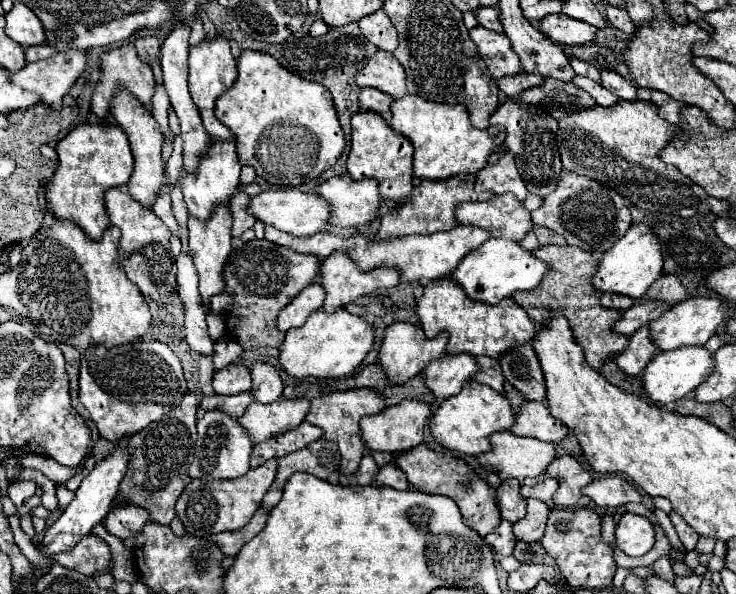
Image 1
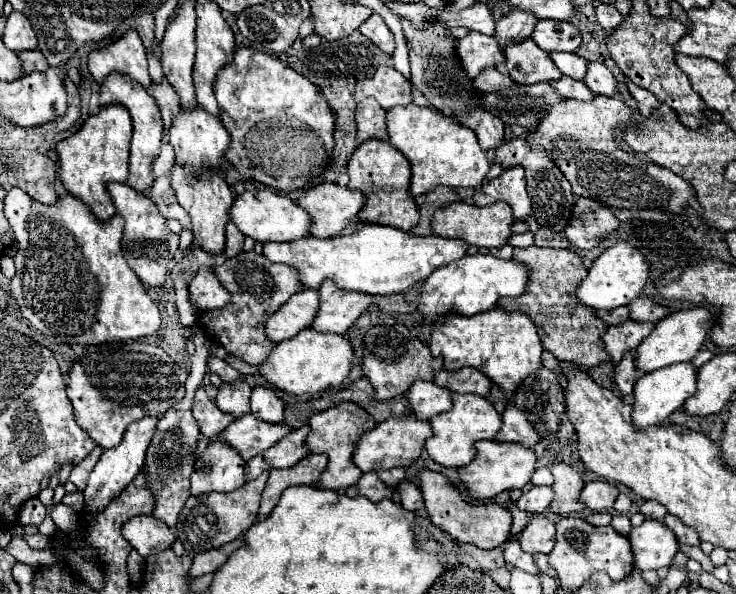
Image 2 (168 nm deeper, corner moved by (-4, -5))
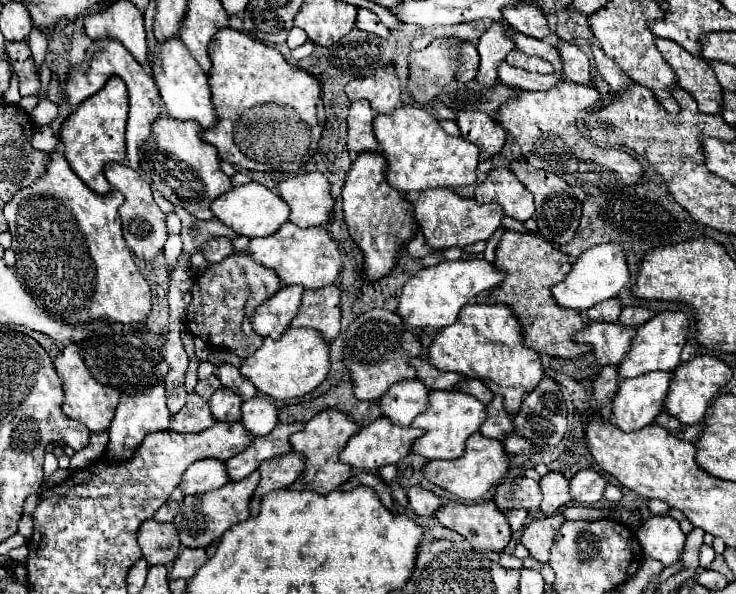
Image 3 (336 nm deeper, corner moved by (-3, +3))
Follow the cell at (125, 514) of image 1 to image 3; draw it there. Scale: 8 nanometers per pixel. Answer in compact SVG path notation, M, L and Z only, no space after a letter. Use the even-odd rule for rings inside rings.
M149 518L143 522L137 534L143 558L149 564L171 564L179 552L179 534L177 534L177 550L175 550L175 526L165 522L155 522Z

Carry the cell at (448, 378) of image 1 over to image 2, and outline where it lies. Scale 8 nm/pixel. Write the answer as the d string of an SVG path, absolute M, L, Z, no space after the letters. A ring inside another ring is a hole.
M416 380L406 392L412 416L418 420L430 420L436 414L448 412L452 406L450 392L446 388L436 386L434 382Z

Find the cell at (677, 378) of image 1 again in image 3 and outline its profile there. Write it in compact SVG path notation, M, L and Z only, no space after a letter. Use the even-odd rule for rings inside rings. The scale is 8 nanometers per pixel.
M645 374L639 378L627 378L619 384L619 390L613 400L615 424L625 430L641 430L647 424L653 424L655 416L663 410L671 386L671 374Z

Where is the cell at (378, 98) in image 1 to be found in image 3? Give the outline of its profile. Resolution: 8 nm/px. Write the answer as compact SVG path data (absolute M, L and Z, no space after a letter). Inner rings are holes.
M353 102L349 108L347 124L349 124L349 134L347 134L347 148L353 152L379 152L379 142L373 134L373 118L375 112L371 110L369 102Z

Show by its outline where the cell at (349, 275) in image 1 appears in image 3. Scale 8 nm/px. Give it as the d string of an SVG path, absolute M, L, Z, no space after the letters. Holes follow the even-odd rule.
M323 286L319 290L305 290L299 314L293 318L291 328L313 328L333 342L339 334L341 320L341 290L339 286Z

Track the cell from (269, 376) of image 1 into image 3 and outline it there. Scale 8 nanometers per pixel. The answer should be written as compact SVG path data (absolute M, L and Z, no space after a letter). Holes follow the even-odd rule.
M257 394L255 398L243 402L241 410L243 410L241 420L245 428L251 430L251 434L255 436L265 436L277 426L277 408L273 400L269 400L263 394Z

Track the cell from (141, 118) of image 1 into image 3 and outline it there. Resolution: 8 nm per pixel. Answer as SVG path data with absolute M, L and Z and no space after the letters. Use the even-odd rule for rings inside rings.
M101 40L101 42L93 42L91 48L87 50L85 62L79 68L71 68L69 72L69 84L65 88L65 94L69 96L69 104L77 106L83 100L87 100L89 96L97 94L109 78L119 76L129 92L129 120L127 120L127 166L131 166L133 170L139 168L139 150L143 146L143 142L151 136L151 126L155 122L155 118L159 118L163 106L161 106L161 98L159 98L159 90L155 86L153 76L139 64L135 62L135 58L131 58L131 54L115 40Z

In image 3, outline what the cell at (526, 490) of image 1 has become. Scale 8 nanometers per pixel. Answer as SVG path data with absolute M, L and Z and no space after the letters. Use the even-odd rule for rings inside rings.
M525 476L515 480L503 480L495 492L495 504L499 506L499 510L525 508L529 512L535 512L539 510L541 500L543 494L539 490L539 482Z

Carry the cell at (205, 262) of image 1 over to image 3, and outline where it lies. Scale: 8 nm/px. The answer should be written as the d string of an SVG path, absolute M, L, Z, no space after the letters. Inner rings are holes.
M161 114L155 120L151 136L141 148L141 168L169 202L183 206L187 212L201 220L211 220L215 218L211 214L211 202L229 192L233 184L219 166L219 154L215 146L203 142L201 130L203 128L197 122L181 122Z

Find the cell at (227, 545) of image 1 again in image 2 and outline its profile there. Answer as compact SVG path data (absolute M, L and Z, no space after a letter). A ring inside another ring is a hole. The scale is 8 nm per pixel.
M238 538L238 540L234 540L234 542L228 542L228 544L220 546L220 548L216 548L216 550L208 550L208 552L196 554L196 556L194 556L194 562L192 562L192 566L190 566L188 576L190 576L190 578L198 578L198 576L204 576L204 574L210 574L210 572L218 570L218 568L224 564L224 560L228 560L228 556L230 556L236 548L240 548L242 544L244 544L244 538Z

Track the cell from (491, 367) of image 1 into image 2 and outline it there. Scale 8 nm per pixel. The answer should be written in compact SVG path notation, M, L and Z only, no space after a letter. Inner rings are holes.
M464 368L464 370L456 370L456 372L446 372L446 370L438 370L434 372L434 384L448 388L450 392L472 392L472 394L488 394L490 390L490 380L486 376L482 376L478 370L472 368Z

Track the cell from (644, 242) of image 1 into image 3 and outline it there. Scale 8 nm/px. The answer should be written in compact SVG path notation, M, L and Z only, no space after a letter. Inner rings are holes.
M611 242L611 244L593 246L587 252L583 252L577 258L577 262L573 264L567 278L563 282L555 284L551 288L551 292L553 292L553 298L557 300L559 306L583 312L603 300L615 298L627 282L629 282L629 268L627 268L625 250L623 250L623 246L617 246Z

